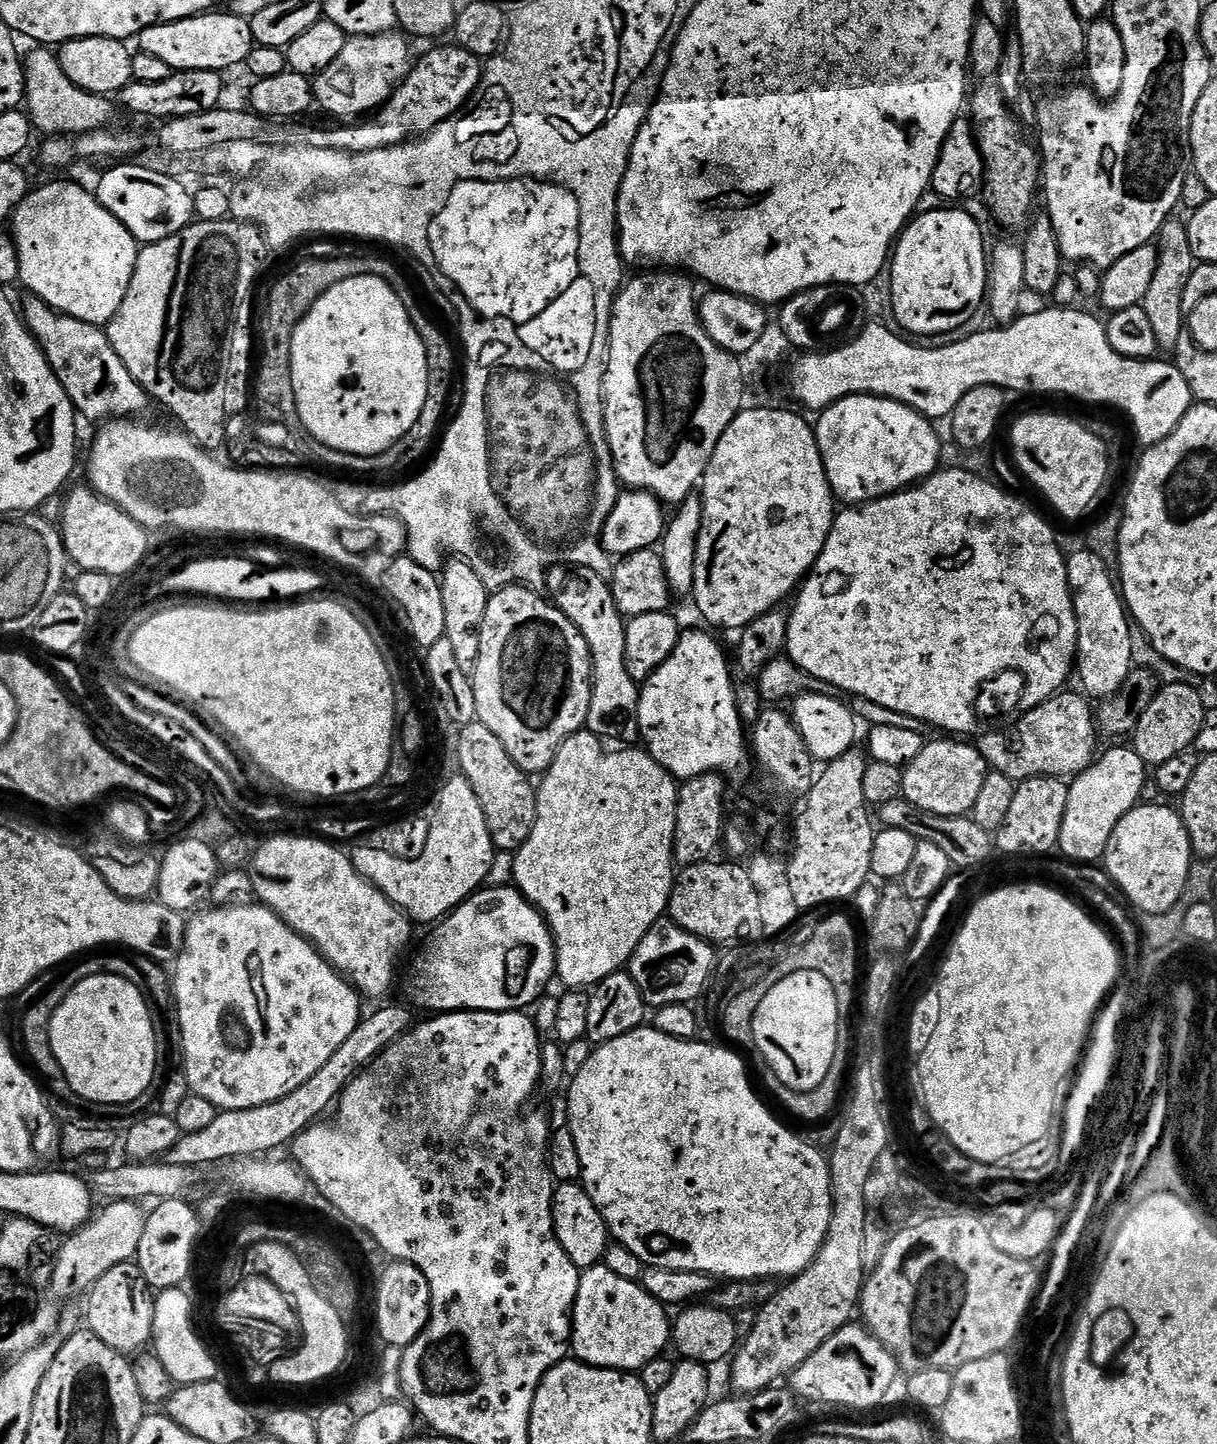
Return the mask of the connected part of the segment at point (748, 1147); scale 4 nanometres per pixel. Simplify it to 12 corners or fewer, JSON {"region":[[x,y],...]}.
{"region":[[641,1026],[566,1126],[641,1265],[795,1278],[830,1160],[731,1047]]}

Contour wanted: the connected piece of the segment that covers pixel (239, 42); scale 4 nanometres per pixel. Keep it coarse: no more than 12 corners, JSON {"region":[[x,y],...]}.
{"region":[[213,10],[142,30],[177,72],[243,65],[252,25]]}

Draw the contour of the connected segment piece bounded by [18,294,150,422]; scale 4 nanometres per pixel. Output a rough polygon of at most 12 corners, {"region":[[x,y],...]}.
{"region":[[31,294],[24,327],[81,417],[136,418],[148,391],[107,331]]}

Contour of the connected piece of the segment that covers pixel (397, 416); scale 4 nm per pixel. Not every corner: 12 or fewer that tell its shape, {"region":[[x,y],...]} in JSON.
{"region":[[377,276],[298,322],[316,444],[376,456],[426,406],[426,345]]}

